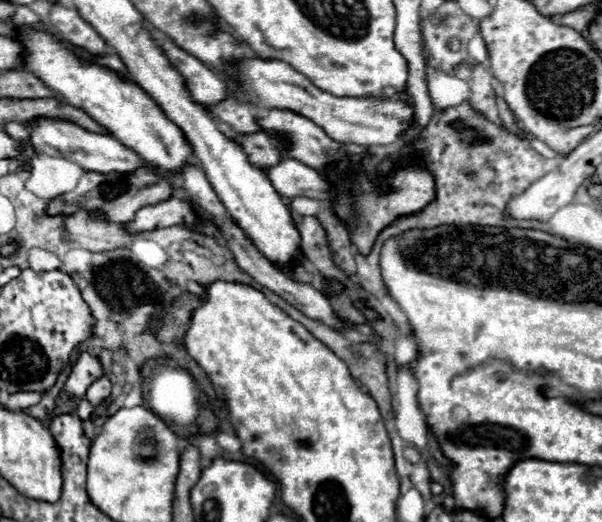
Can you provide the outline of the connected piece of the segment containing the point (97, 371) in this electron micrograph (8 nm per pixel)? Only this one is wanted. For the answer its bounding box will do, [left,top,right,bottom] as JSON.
[66,351,104,397]

